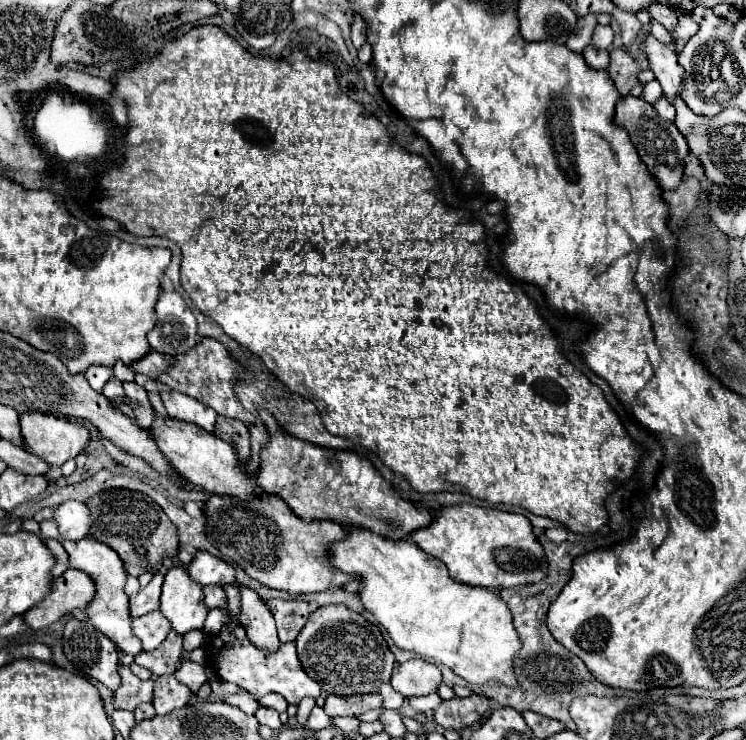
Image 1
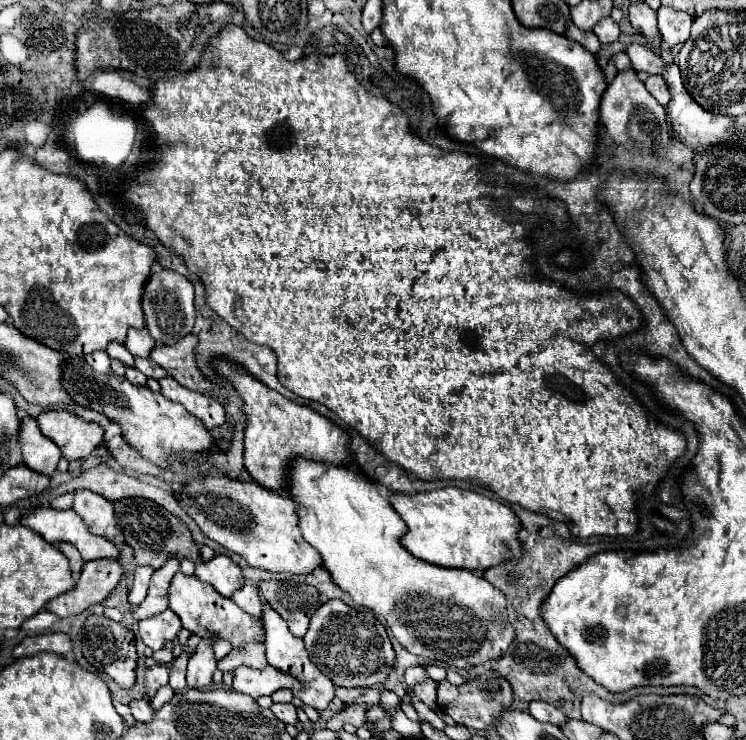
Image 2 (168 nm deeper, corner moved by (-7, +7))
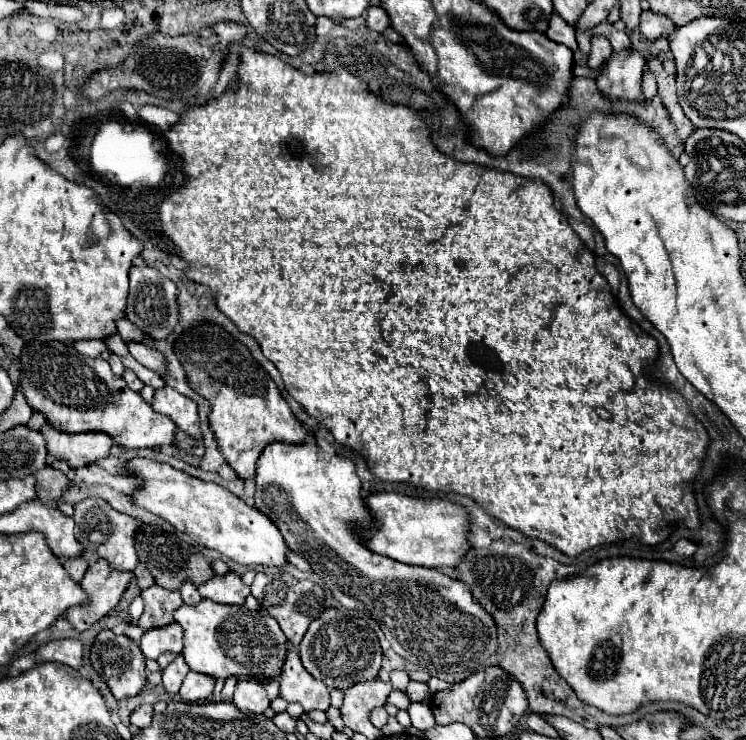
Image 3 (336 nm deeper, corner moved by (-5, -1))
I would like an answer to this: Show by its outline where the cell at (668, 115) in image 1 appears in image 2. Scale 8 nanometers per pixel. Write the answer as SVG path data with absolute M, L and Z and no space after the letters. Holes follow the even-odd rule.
M648 76L648 80L646 80L644 84L646 84L648 92L650 92L662 106L666 106L666 104L670 102L670 94L668 94L668 88L666 88L664 78L660 78L660 76Z

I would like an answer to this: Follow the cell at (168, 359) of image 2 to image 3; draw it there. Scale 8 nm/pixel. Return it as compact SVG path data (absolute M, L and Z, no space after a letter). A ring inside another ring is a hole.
M130 342L128 350L140 364L158 372L160 376L166 376L166 358L162 358L162 354L158 354L158 350L148 348L146 344L136 344L136 342Z

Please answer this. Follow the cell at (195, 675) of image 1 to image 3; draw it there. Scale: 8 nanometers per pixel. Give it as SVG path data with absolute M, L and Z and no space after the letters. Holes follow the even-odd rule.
M188 672L184 682L182 682L182 688L180 688L180 696L182 700L190 702L190 704L198 704L200 700L206 700L212 690L214 690L214 678L210 678L208 674L198 674L198 672Z

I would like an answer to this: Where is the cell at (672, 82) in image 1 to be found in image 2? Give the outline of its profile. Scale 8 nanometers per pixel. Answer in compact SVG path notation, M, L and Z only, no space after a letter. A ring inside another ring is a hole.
M632 2L628 8L628 18L634 30L644 34L648 38L648 44L652 48L660 48L660 36L656 28L656 12L644 4L644 2Z

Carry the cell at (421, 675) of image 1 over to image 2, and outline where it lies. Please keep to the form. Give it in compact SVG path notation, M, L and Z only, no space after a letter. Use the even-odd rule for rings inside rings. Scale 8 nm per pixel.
M410 666L408 670L406 670L406 674L404 674L404 682L412 688L412 686L416 686L416 684L422 684L422 682L426 682L428 680L428 674L426 674L426 670L422 668L422 666Z

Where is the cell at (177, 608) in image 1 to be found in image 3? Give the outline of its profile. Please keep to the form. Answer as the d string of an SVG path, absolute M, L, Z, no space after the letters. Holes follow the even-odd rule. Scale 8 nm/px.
M210 600L198 604L182 604L174 612L174 620L184 628L184 658L190 670L226 680L228 676L276 678L286 656L286 636L278 622L266 610L244 614L242 606L226 606Z

